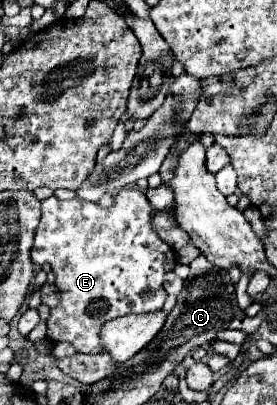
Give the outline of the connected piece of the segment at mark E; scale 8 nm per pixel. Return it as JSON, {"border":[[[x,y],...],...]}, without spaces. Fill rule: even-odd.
{"border":[[[124,189],[116,203],[108,209],[86,203],[86,201],[60,201],[50,197],[42,201],[42,219],[36,229],[32,261],[50,263],[56,275],[56,287],[60,289],[60,303],[50,311],[48,317],[48,339],[52,343],[72,343],[78,353],[102,353],[100,329],[106,321],[128,315],[128,313],[150,313],[158,311],[164,305],[164,275],[174,269],[176,253],[166,245],[158,233],[152,229],[152,217],[156,209],[150,205],[148,197],[138,189]]]}

